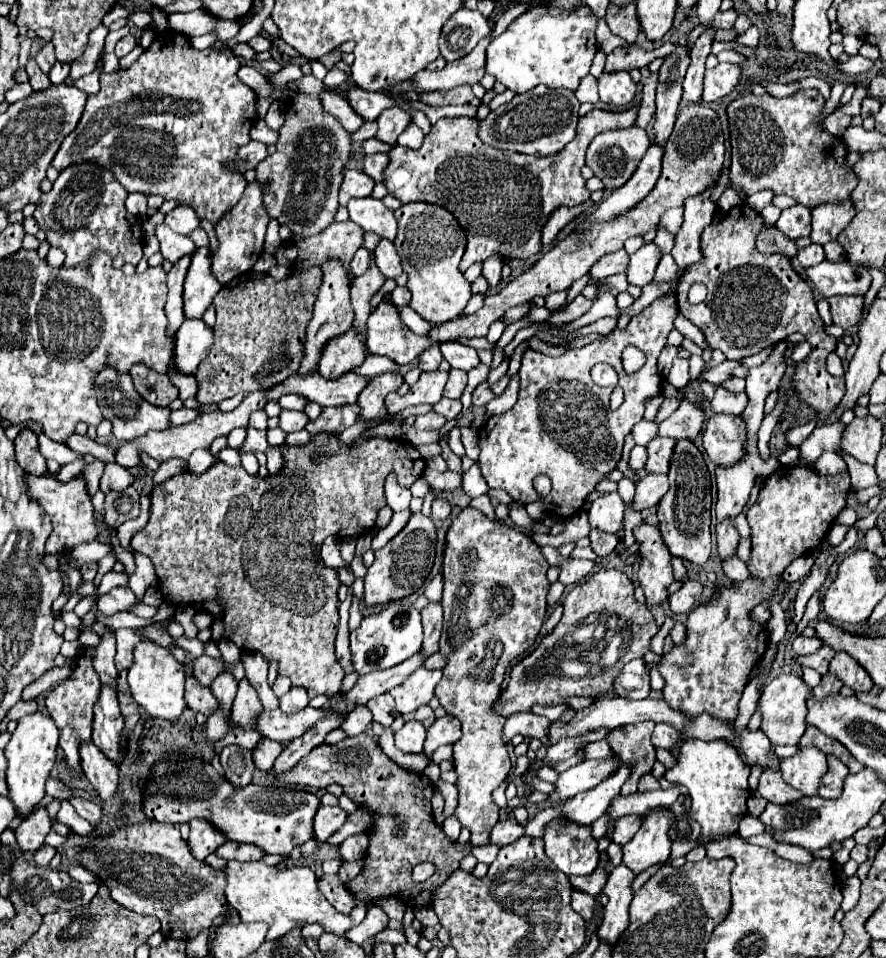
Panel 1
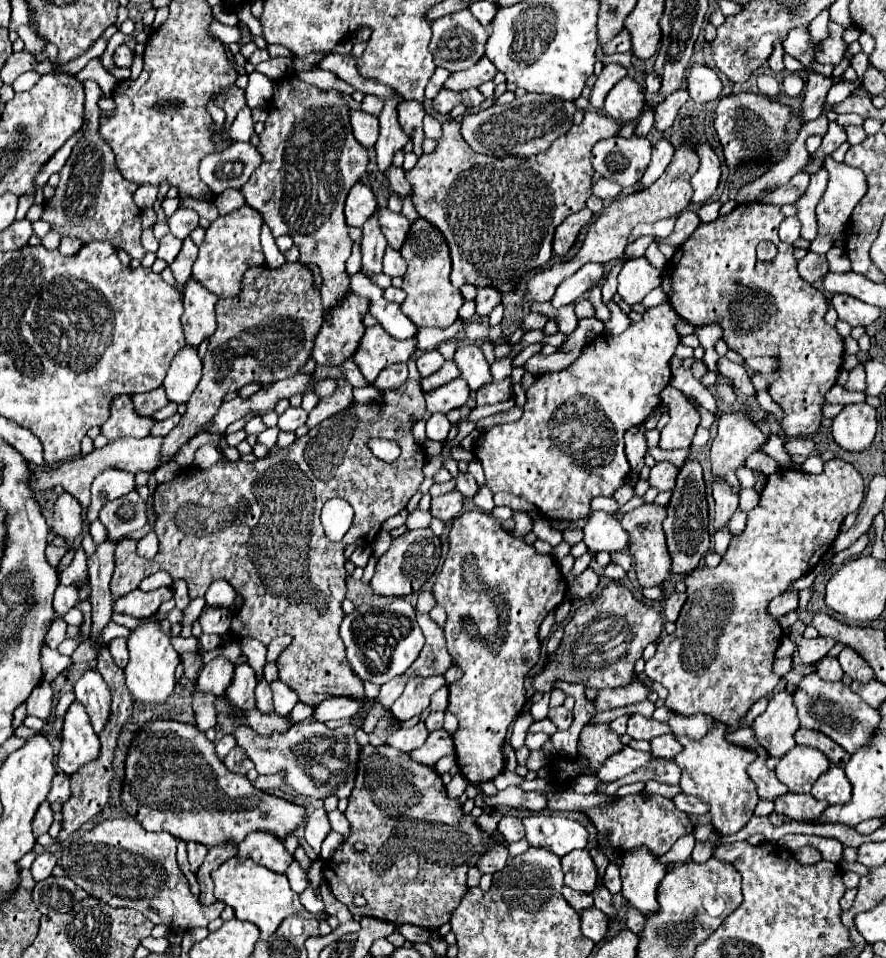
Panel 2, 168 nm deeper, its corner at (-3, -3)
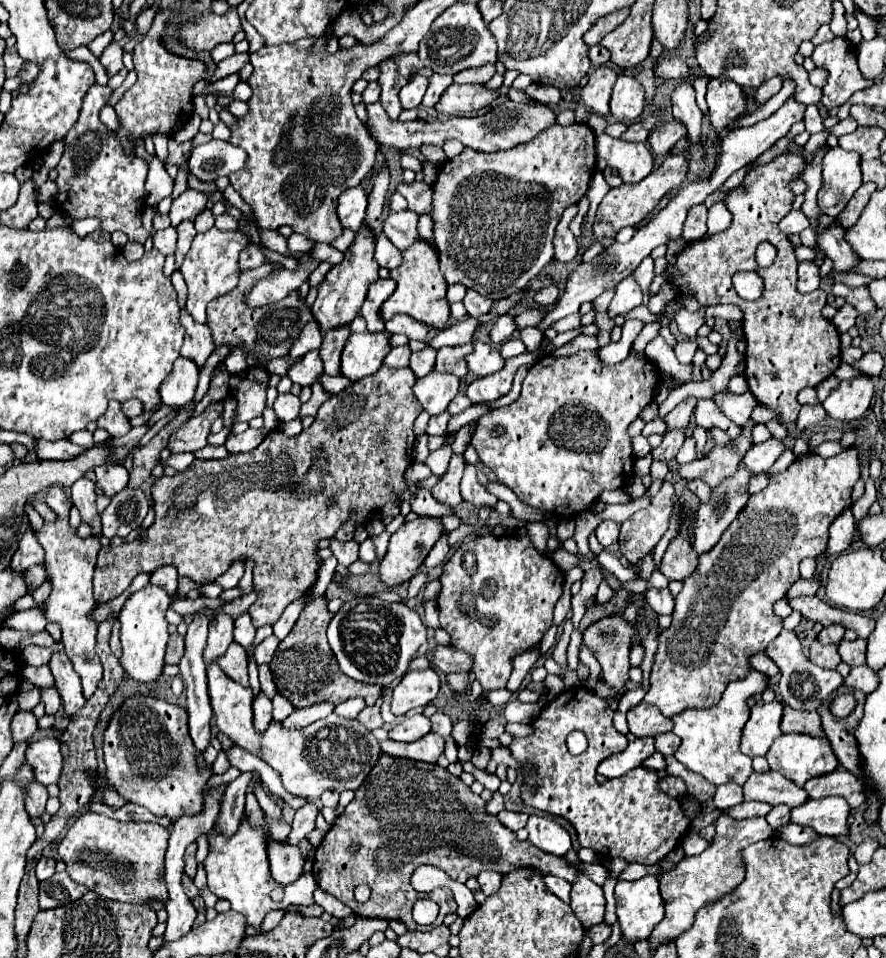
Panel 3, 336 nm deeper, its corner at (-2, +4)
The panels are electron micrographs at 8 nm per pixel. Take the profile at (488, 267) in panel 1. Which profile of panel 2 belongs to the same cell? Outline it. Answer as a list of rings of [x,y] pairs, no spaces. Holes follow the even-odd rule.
[[[491,285],[487,287],[479,287],[477,289],[477,297],[475,297],[475,303],[477,303],[477,315],[489,315],[493,311],[493,307],[501,301],[501,293],[497,289],[491,289]]]

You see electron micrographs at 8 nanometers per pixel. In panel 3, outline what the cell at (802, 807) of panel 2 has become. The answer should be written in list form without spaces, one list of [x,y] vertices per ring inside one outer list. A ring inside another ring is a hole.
[[[830,796],[822,800],[808,800],[802,806],[792,808],[792,822],[810,826],[820,836],[850,836],[848,828],[850,808],[844,798]]]

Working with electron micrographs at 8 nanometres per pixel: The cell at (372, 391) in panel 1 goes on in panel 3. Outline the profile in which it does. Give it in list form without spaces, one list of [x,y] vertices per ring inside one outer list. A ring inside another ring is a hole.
[[[404,344],[404,346],[398,346],[398,348],[392,348],[390,354],[384,358],[384,364],[388,368],[404,368],[408,366],[408,358],[410,358],[410,346]]]

